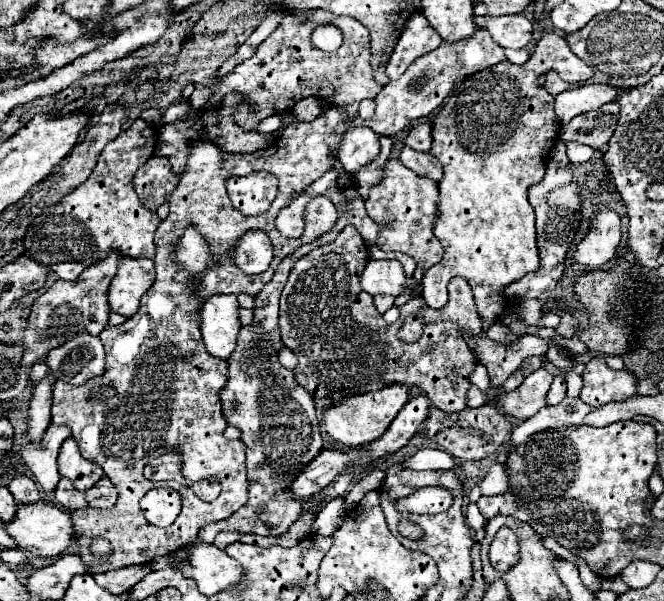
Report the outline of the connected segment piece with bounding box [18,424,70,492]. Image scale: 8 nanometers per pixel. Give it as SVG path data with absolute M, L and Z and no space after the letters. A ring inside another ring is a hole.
M50 424L42 442L38 446L34 444L24 444L18 448L20 454L20 462L24 462L32 474L36 476L36 480L40 482L44 492L50 492L56 488L60 474L58 474L58 450L62 446L62 442L70 436L70 428L68 426L58 426L58 424Z

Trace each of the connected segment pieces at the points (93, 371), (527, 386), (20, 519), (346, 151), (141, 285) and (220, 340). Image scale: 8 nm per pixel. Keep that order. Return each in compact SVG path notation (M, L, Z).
M82 330L66 344L54 348L46 356L46 364L54 378L82 386L106 372L106 354L100 338Z
M544 368L526 376L526 380L514 390L506 394L498 394L498 406L516 420L526 420L534 416L542 406L546 406L544 398L552 384L554 376Z
M44 502L18 506L14 522L6 524L6 532L18 542L18 546L22 550L28 550L30 554L40 556L40 558L58 558L58 556L66 554L68 546L72 544L72 538L76 536L70 512L66 508L50 506Z
M350 128L342 136L340 162L348 174L356 174L362 166L368 166L380 154L378 136L370 128Z
M120 262L118 274L110 284L108 302L112 312L122 316L134 316L140 308L140 298L150 290L156 280L156 270L152 262Z
M234 294L212 296L202 306L202 340L206 350L220 360L228 360L236 348L236 338L242 328L238 310L240 304Z

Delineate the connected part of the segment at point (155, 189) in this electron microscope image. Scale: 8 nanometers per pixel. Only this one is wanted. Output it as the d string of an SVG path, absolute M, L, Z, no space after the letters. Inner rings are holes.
M152 156L144 166L140 166L132 184L140 202L146 204L144 208L156 212L164 202L170 200L178 180L180 176L174 176L174 172L170 172L166 158Z

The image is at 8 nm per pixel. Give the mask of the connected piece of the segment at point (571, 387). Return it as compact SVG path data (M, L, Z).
M568 370L566 374L566 384L568 384L568 396L578 396L580 394L580 388L582 388L582 376L578 376L578 380L574 380L574 372Z

